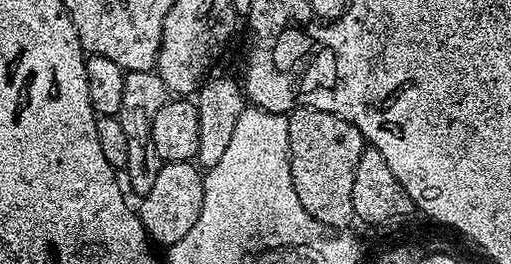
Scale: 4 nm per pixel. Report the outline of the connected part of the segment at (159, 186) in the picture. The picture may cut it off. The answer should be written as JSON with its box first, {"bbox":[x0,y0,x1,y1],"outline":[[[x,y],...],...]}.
{"bbox":[137,162,204,246],"outline":[[[167,162],[160,167],[157,179],[153,182],[153,190],[143,197],[137,210],[139,221],[156,245],[170,246],[181,242],[181,238],[193,230],[197,214],[201,214],[203,178],[204,173],[191,162]]]}

